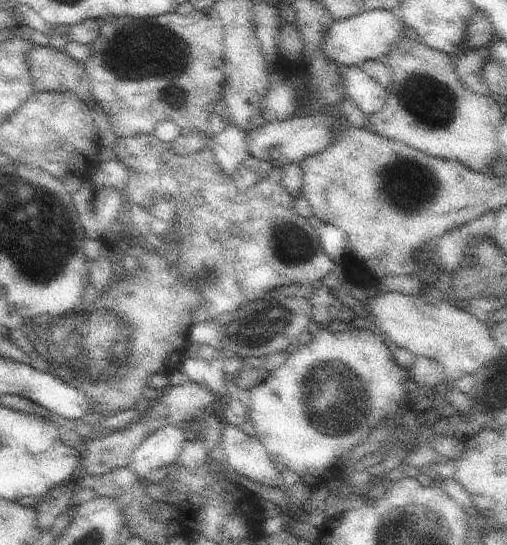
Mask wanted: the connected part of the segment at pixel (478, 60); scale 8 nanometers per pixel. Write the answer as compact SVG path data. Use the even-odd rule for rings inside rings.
M490 46L478 48L478 50L466 50L464 54L460 54L452 60L456 76L462 80L462 84L480 96L490 94L490 90L484 82L484 64L488 58L490 58Z

